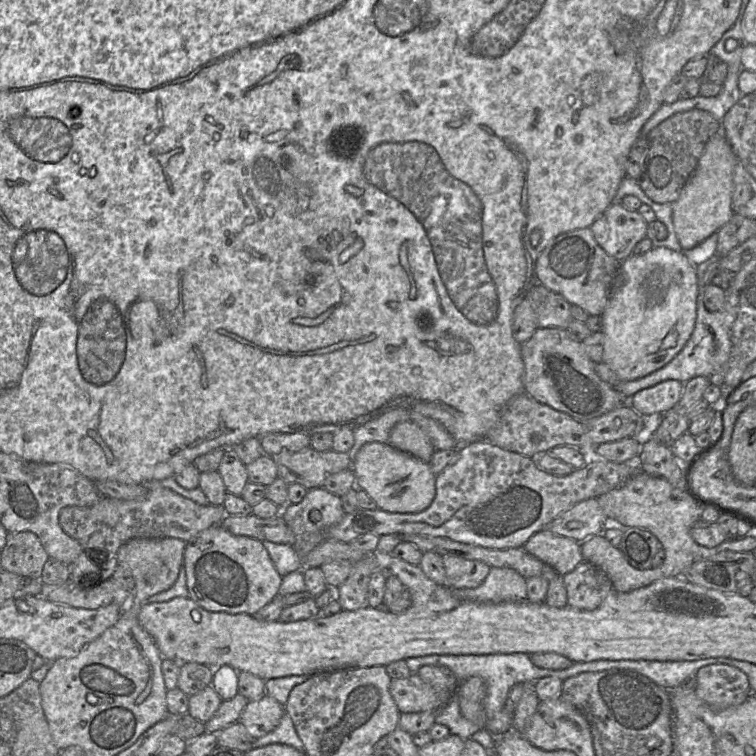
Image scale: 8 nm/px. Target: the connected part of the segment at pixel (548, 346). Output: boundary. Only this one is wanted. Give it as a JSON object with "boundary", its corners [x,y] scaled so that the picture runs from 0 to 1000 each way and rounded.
{"boundary":[[[712,433],[705,443],[689,456],[689,471],[693,480],[693,519],[710,532],[747,546],[765,558],[775,558],[825,537],[829,525],[794,501],[786,487],[787,479],[776,470],[770,452],[755,448],[747,435]]]}

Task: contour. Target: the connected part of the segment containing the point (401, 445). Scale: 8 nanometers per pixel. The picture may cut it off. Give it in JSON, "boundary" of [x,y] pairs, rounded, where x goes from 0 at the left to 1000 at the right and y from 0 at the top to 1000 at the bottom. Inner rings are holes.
{"boundary":[[[542,557],[528,558],[519,566],[513,587],[565,612],[577,597],[569,578]]]}

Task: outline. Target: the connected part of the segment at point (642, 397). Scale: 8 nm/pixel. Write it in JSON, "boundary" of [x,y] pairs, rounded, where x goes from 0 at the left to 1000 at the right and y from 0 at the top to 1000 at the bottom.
{"boundary":[[[880,503],[853,513],[836,524],[836,541],[852,553],[876,553],[898,532],[905,508],[897,503]]]}

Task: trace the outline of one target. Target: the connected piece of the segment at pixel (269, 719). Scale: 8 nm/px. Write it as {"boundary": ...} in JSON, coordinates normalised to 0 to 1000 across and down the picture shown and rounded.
{"boundary":[[[351,918],[344,925],[328,927],[315,955],[324,960],[335,976],[340,978],[362,966],[376,943],[377,935]]]}

